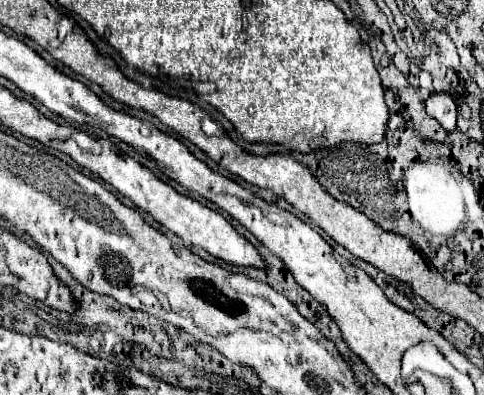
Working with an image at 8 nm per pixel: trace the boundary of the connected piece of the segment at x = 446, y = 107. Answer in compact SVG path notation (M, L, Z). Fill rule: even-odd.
M433 94L429 96L425 106L427 106L427 114L435 118L441 124L441 128L445 128L447 132L455 130L457 106L449 94Z

